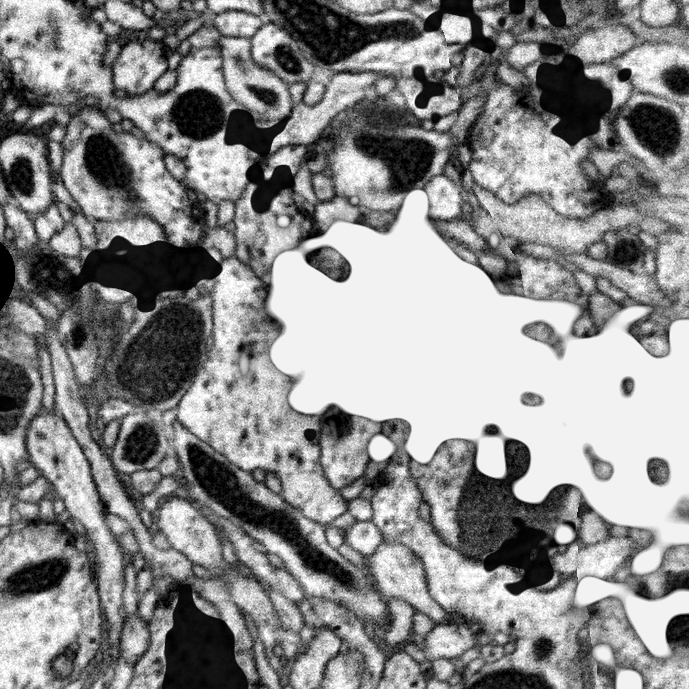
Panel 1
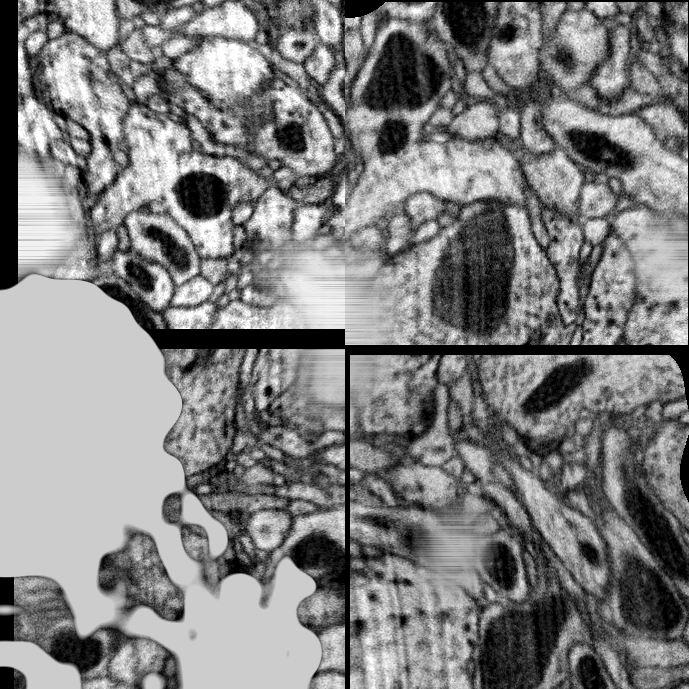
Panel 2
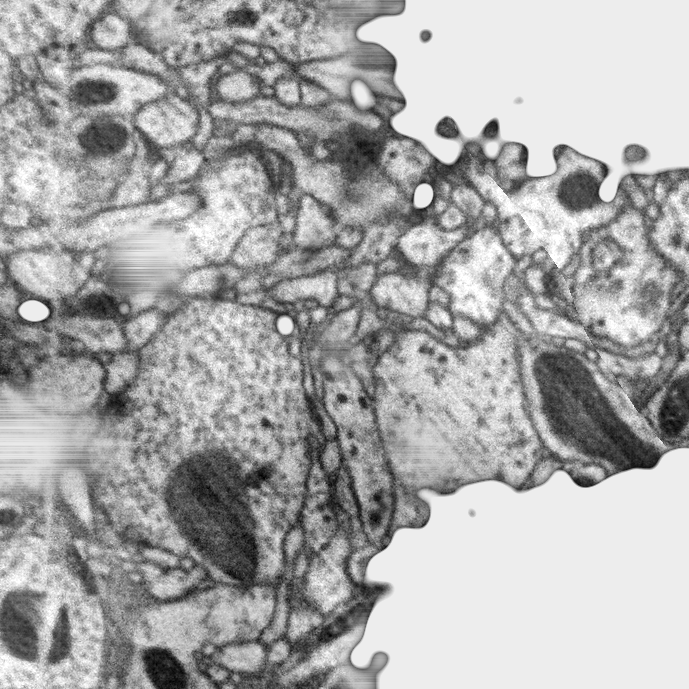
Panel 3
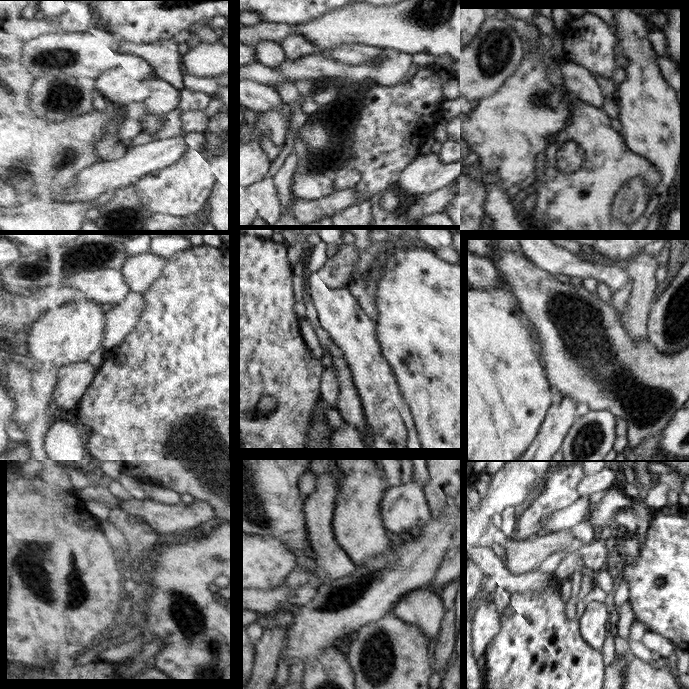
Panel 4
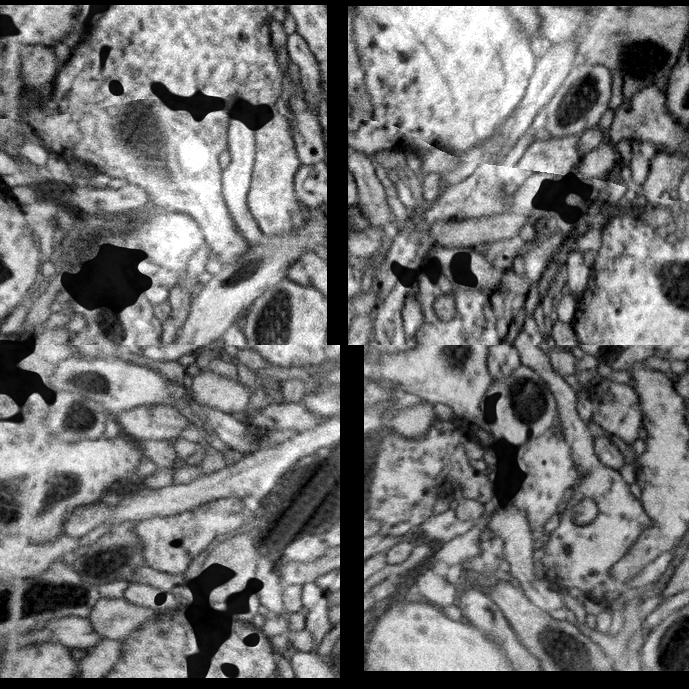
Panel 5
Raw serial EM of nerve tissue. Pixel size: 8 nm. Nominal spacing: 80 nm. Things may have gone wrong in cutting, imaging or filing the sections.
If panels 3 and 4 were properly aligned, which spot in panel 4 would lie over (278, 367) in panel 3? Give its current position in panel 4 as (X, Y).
(273, 289)

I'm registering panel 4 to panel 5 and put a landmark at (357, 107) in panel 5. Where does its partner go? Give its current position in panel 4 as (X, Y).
(372, 400)

